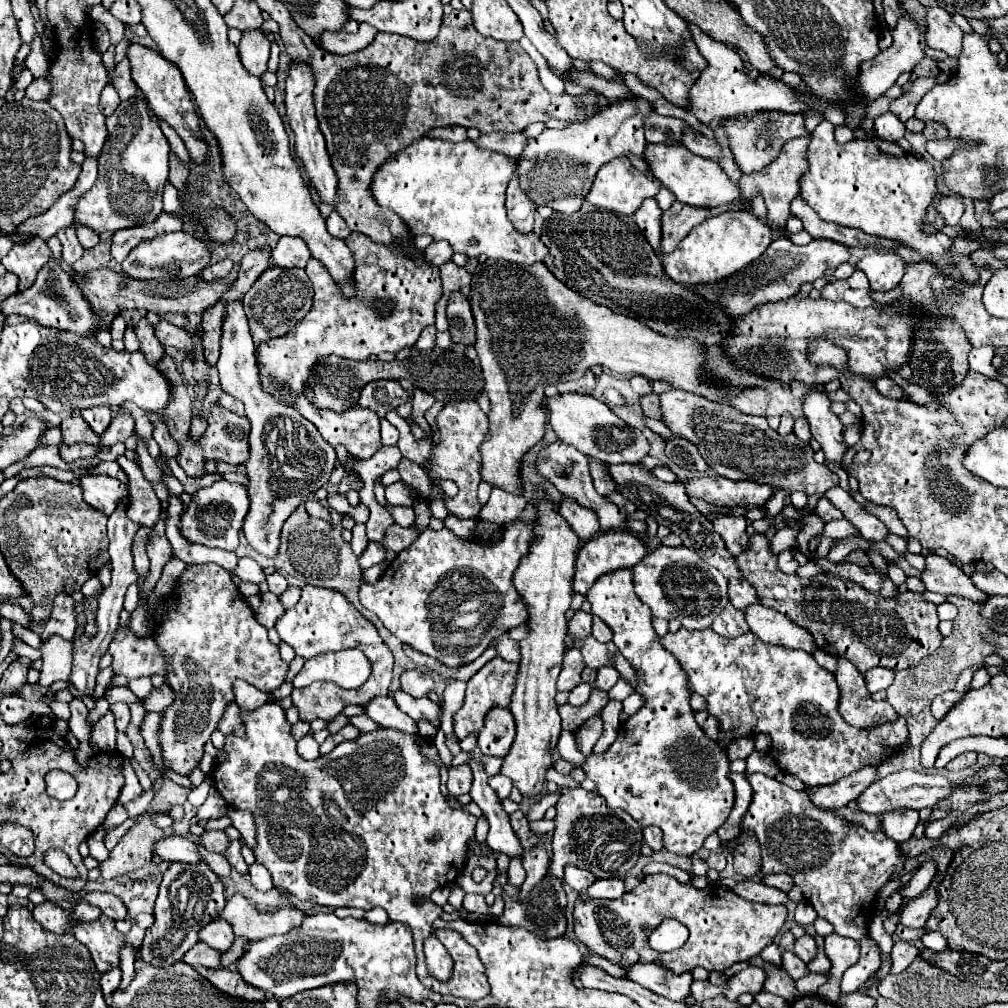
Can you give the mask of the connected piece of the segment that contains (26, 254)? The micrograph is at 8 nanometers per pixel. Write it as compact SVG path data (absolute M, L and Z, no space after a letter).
M33 237L29 241L25 241L23 245L15 245L5 257L3 257L3 265L7 267L7 271L15 273L19 277L19 289L27 289L33 281L37 271L49 261L49 247L43 239Z

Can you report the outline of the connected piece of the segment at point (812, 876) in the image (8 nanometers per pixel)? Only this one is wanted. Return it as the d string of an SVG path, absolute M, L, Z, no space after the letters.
M761 773L747 775L747 779L753 787L753 801L741 821L739 837L729 843L729 853L739 849L743 835L753 833L761 847L761 871L791 875L817 915L835 927L835 933L861 943L861 959L845 971L841 981L841 993L857 991L881 967L881 949L869 935L867 917L873 913L871 907L879 889L903 871L905 855L901 847L883 831L871 833L863 825L851 823L833 811L809 805L805 791L793 791Z

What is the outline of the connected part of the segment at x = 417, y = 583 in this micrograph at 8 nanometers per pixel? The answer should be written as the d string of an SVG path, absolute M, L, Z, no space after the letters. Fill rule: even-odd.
M513 521L505 525L505 529L501 531L501 539L497 543L483 545L477 539L461 539L447 527L440 531L427 527L412 545L403 549L391 561L391 565L385 569L385 573L375 585L361 585L359 599L363 607L373 611L401 643L429 657L435 657L447 667L467 665L475 661L499 635L529 621L529 607L513 585L513 573L521 557L529 553L533 529L535 523ZM469 613L479 615L479 625L469 625Z

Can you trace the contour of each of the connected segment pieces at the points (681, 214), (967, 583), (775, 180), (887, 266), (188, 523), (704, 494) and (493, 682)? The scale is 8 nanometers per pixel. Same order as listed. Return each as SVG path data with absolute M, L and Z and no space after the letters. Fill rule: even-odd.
M675 201L667 211L663 211L661 217L661 249L663 255L673 253L681 239L699 223L703 223L709 217L715 217L723 213L729 207L717 207L717 209L697 209L689 207L685 203Z
M935 553L925 555L925 569L921 571L921 581L925 589L933 593L943 593L943 595L961 595L967 597L975 603L983 603L987 599L987 593L979 591L973 581L957 567L953 565L947 557L939 557Z
M811 135L797 137L797 139L789 139L789 141L783 145L783 149L781 149L777 161L773 161L773 165L769 165L769 169L765 169L765 173L745 175L745 177L741 177L741 181L739 181L739 187L741 187L741 193L743 193L743 207L745 207L745 209L749 209L749 201L751 201L751 195L755 193L755 189L761 189L767 207L767 221L769 221L775 229L785 225L785 221L787 221L787 217L789 217L789 203L791 203L793 197L799 195L799 181L801 181L801 177L805 175L805 171L809 169L809 163L807 163L809 139L811 139Z
M873 253L857 263L869 279L871 291L891 291L905 273L905 261L897 253Z
M217 481L211 487L199 489L191 497L191 503L181 519L181 535L185 535L187 541L191 541L191 543L201 543L205 547L235 551L239 547L241 525L243 525L247 511L249 511L247 489L237 483Z
M699 477L685 481L689 497L703 499L723 507L761 507L773 493L771 485L757 485L753 481L729 481L723 477Z
M493 657L485 667L479 669L479 673L475 673L469 681L467 681L467 691L465 691L465 701L463 707L457 711L457 715L453 717L455 723L455 735L459 739L463 739L469 733L477 733L483 727L483 719L489 713L489 709L493 707L509 707L511 703L511 695L515 691L515 681L517 681L517 665L505 661L503 657ZM489 669L493 673L489 673Z

